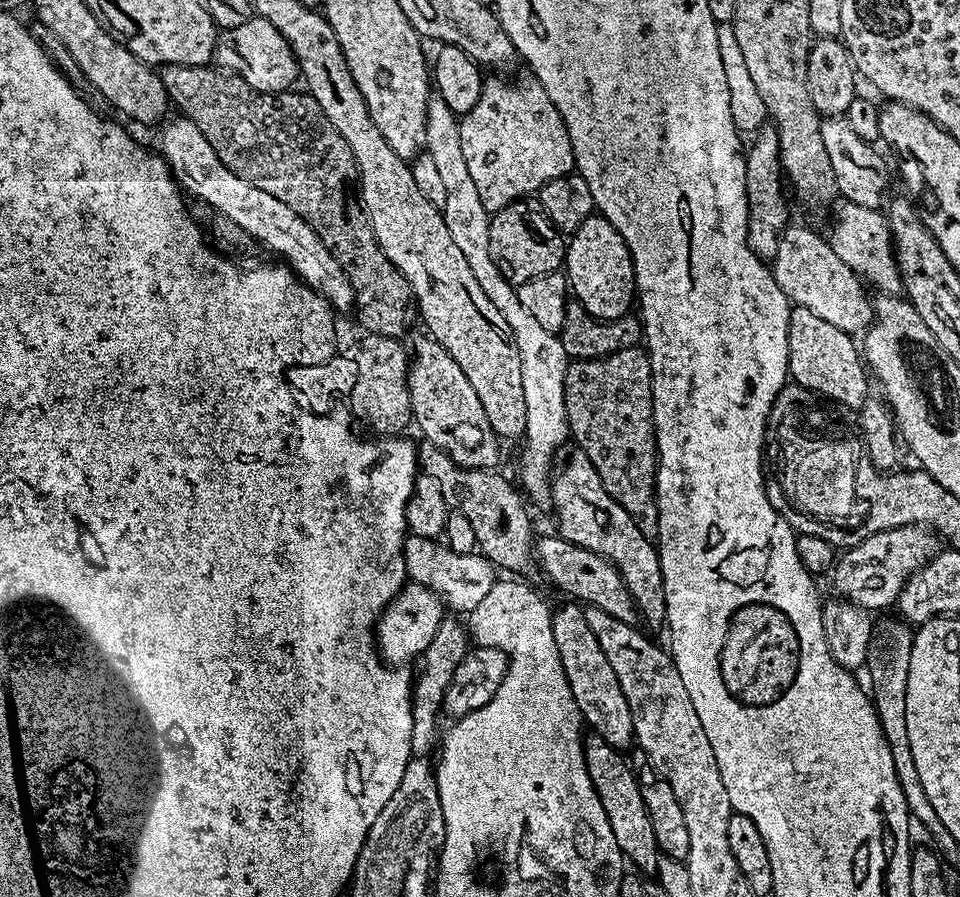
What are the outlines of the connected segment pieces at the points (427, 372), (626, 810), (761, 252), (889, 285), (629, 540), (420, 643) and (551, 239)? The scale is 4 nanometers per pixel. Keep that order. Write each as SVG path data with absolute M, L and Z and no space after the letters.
M431 338L423 339L416 344L416 356L414 352L406 377L415 427L420 427L431 447L445 452L463 468L495 469L501 441L490 426L490 418L486 418L486 410L482 410L478 394L474 394L474 386L444 347Z
M595 734L589 737L584 740L586 770L602 802L602 810L606 810L610 830L614 830L614 842L618 842L620 852L629 865L637 864L632 866L639 869L641 873L655 873L662 853L654 838L654 826L650 826L648 807L646 802L642 802L642 790L637 773L624 761L625 753L621 749L610 746Z
M764 126L751 137L752 149L747 149L746 198L748 199L748 244L762 258L775 257L780 236L790 224L788 200L784 197L786 177L780 165L780 142L775 127Z
M845 203L843 207L830 235L834 254L838 254L838 258L842 258L842 262L846 262L852 272L869 285L872 283L878 291L889 292L892 296L901 295L900 263L896 260L892 228L887 215L880 208L850 203Z
M579 450L564 464L564 469L555 473L552 480L551 503L556 503L556 520L560 523L559 535L572 544L586 550L594 550L606 558L622 574L622 582L636 603L636 611L650 627L656 628L666 620L666 598L664 597L664 579L660 565L660 553L657 545L638 526L634 526L630 514L606 494L598 470Z
M405 583L400 593L385 606L374 629L374 643L378 655L389 666L404 666L415 658L423 657L425 650L434 642L438 626L446 618L446 605L437 592L423 588L421 584Z
M535 199L516 200L502 210L491 213L488 225L490 258L494 258L498 270L513 286L519 286L522 282L551 272L561 271L566 260L565 237L553 226Z

